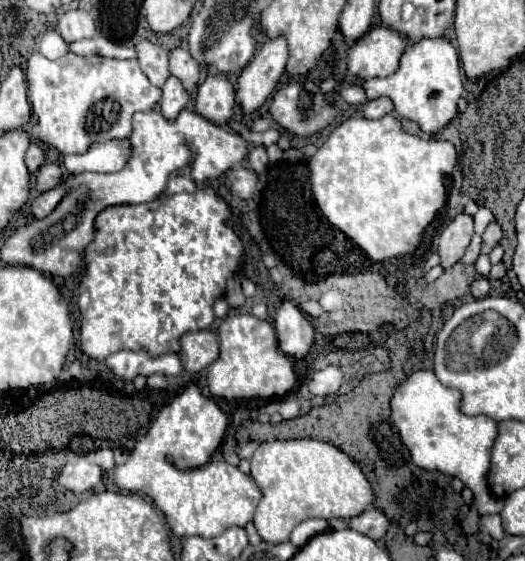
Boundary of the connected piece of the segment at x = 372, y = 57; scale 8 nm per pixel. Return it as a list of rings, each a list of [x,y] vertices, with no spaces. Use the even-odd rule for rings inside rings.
[[[380,25],[362,35],[348,51],[348,71],[360,79],[390,75],[398,69],[400,55],[406,47],[404,37]]]

